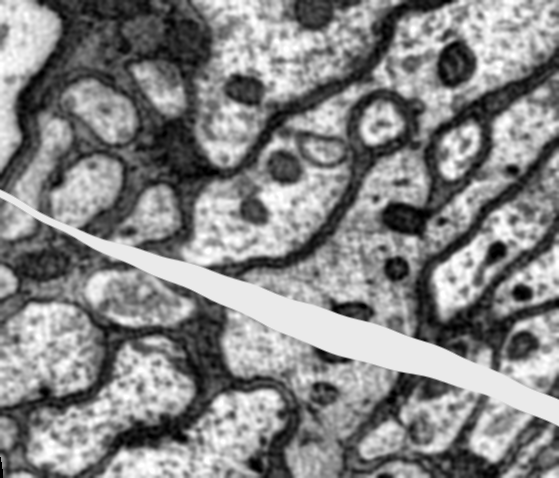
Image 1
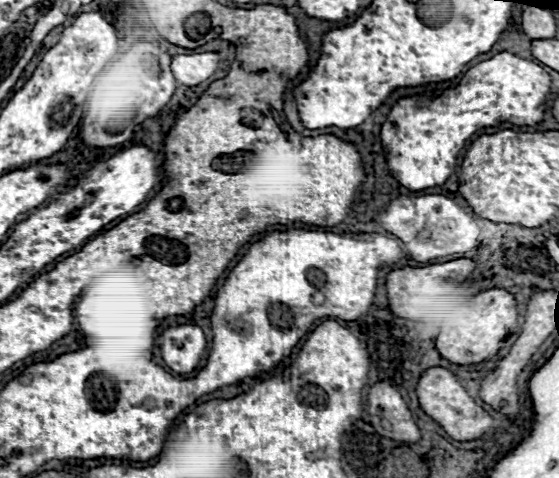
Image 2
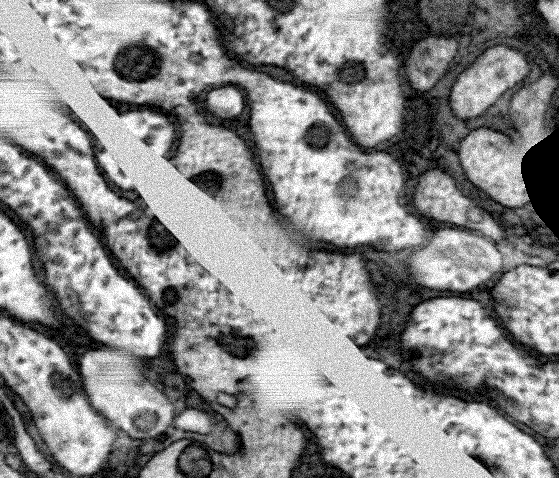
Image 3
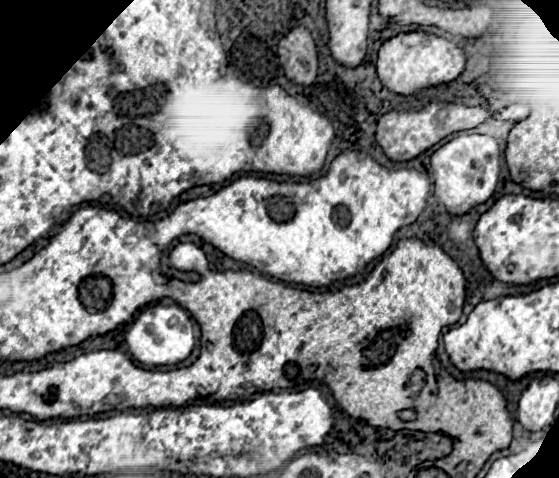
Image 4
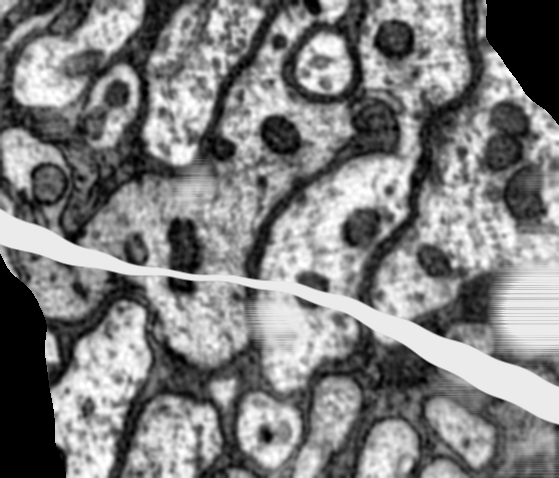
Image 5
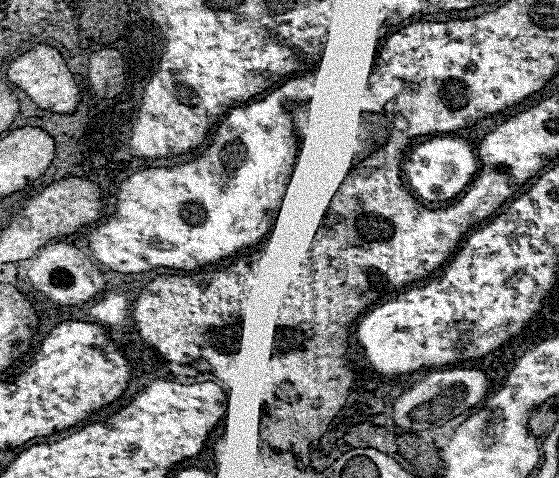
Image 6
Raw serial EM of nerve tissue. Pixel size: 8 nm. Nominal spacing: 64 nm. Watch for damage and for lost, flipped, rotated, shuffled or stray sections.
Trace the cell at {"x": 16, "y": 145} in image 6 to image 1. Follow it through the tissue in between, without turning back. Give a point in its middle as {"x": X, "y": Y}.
{"x": 90, "y": 187}

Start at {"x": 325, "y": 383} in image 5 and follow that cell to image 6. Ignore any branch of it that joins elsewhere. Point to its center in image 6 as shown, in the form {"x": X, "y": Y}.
{"x": 67, "y": 204}

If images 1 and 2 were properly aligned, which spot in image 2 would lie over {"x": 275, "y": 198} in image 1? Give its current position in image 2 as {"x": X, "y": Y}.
{"x": 292, "y": 285}

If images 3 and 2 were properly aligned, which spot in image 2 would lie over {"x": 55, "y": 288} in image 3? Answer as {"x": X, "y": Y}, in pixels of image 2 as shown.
{"x": 40, "y": 206}

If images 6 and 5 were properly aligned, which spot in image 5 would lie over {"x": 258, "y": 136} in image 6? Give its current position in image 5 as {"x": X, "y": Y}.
{"x": 380, "y": 194}

